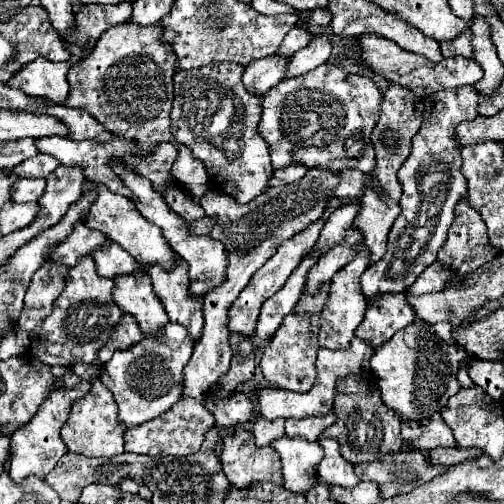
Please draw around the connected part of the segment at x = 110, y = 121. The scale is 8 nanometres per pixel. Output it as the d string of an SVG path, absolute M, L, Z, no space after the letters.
M122 22L110 26L90 56L76 62L68 72L70 94L64 106L88 110L106 130L122 138L132 138L140 144L140 152L148 154L158 142L172 142L178 148L178 158L172 168L172 176L186 186L186 190L200 198L208 190L206 168L200 160L188 154L188 148L174 142L170 132L170 108L172 108L172 76L176 70L176 54L172 46L162 42L164 26L142 26L136 22Z

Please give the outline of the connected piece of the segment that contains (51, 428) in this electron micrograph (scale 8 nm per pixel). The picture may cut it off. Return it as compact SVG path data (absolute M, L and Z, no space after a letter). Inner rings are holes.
M76 366L72 368L76 374L80 374L84 378L84 382L76 388L76 390L54 390L48 400L40 406L40 410L36 412L36 418L32 418L28 424L20 426L12 436L10 436L10 478L14 482L24 482L24 478L28 476L36 476L40 480L44 480L50 470L58 464L58 460L68 452L68 448L64 446L62 438L60 438L60 426L66 422L68 418L68 410L72 406L72 402L76 398L82 398L88 390L90 390L90 378L92 378L92 366Z

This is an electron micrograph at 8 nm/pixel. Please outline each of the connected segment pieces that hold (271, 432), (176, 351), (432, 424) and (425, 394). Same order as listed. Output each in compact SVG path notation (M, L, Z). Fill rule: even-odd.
M258 418L254 424L254 438L256 438L256 446L270 446L274 440L280 440L284 436L284 420L266 420L266 418Z
M168 322L168 326L164 326L164 334L160 340L146 336L140 344L132 346L130 350L114 352L112 360L104 364L106 372L104 378L100 378L100 382L114 394L120 422L126 428L158 418L180 400L182 368L188 364L192 348L194 344L188 338L184 326Z
M434 416L430 422L422 426L422 434L418 440L412 440L412 444L418 450L434 450L434 448L452 448L456 446L456 440L452 436L452 430L444 424L440 416Z
M410 324L406 330L390 338L384 346L376 348L370 368L382 392L382 402L396 412L402 422L418 422L442 410L450 396L460 390L456 370L468 354L458 344L442 342L430 324Z

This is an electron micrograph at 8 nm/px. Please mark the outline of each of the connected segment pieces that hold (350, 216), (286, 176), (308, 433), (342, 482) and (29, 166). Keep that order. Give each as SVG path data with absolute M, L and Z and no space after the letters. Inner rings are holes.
M348 202L344 206L340 206L338 210L334 210L330 214L330 218L326 220L322 232L320 232L320 240L316 242L316 248L326 252L328 248L334 246L336 240L342 240L348 226L352 226L352 222L354 222L354 218L358 214L358 208L360 208L358 202Z
M290 164L290 166L286 166L286 168L278 168L276 172L274 172L274 178L280 178L280 180L284 180L284 182L294 182L294 180L298 180L300 176L304 176L308 172L308 168L304 166L304 164Z
M326 414L324 418L302 418L302 420L286 420L288 438L304 438L308 442L316 442L320 432L336 422L334 414Z
M320 438L320 446L324 448L324 460L318 466L320 482L328 486L344 486L344 488L356 486L360 478L354 474L354 466L340 456L338 442L332 438Z
M38 154L36 158L30 158L30 160L22 162L20 166L12 168L12 172L18 174L20 178L46 178L58 166L60 166L60 162L56 158L52 158L50 154Z

